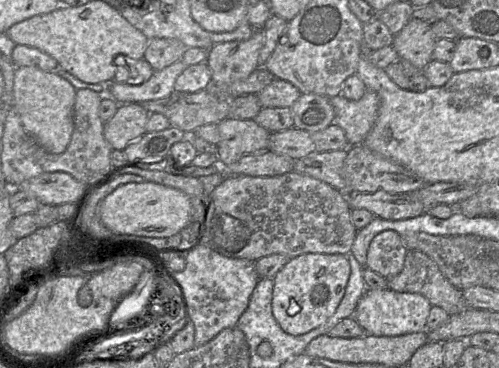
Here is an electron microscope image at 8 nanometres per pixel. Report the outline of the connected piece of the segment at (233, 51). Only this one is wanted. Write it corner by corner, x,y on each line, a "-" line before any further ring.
263,29
248,40
220,42
208,50
207,65
211,70
213,84
228,84
247,78
259,67
259,54
264,44

